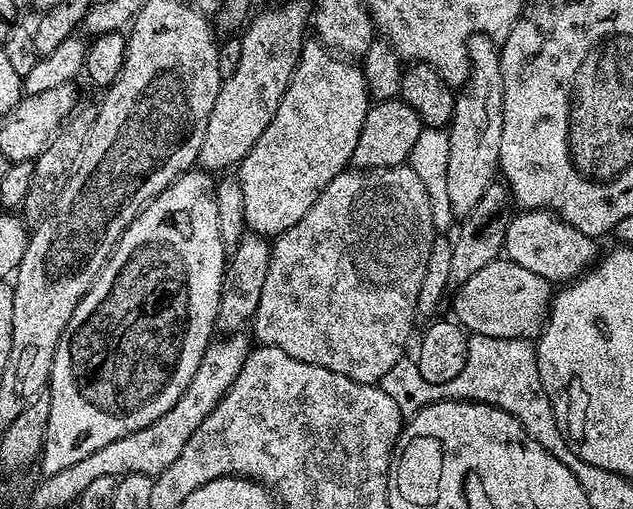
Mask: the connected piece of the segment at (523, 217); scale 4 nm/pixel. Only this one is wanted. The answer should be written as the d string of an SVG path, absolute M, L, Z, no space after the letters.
M523 209L520 215L512 214L507 221L503 242L506 258L517 265L545 277L552 285L566 285L578 279L600 258L601 250L592 236L581 233L573 225L563 222L560 215L542 209Z

